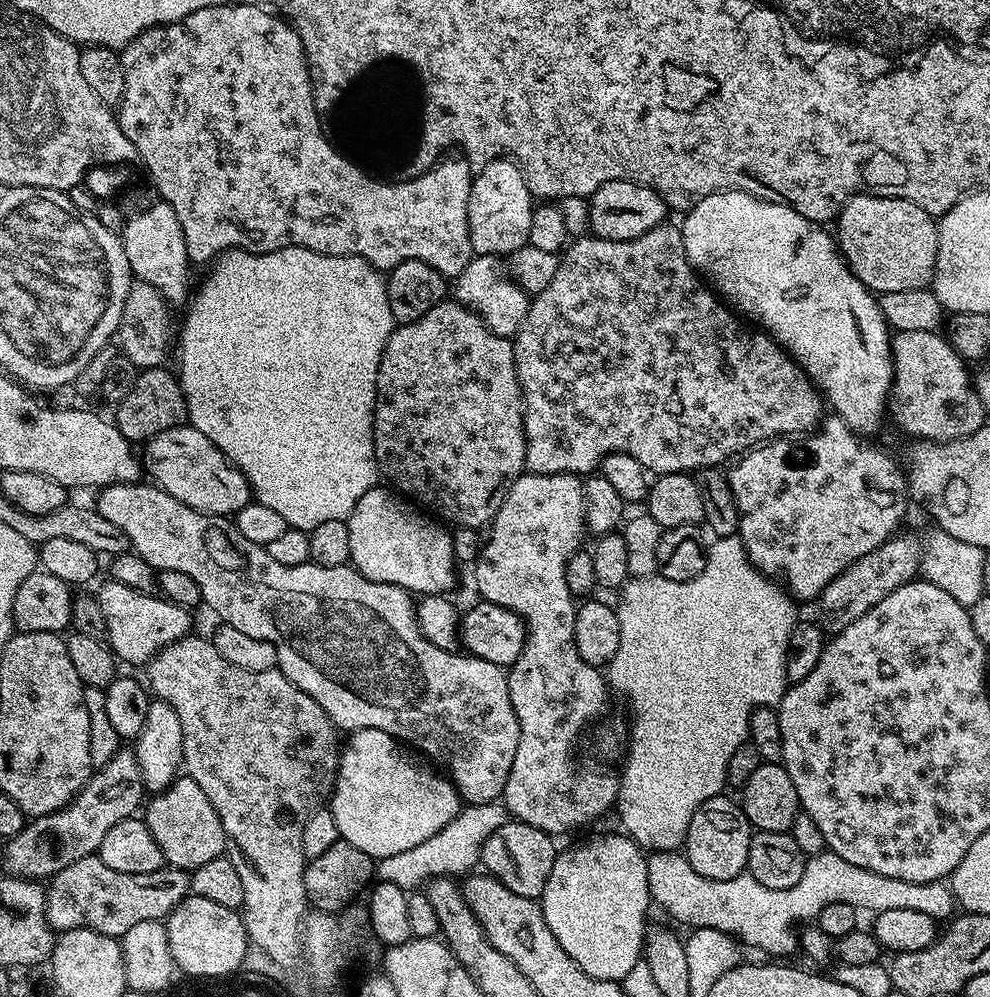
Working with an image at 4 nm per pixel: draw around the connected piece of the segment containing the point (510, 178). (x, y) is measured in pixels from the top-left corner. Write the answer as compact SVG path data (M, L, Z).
M511 158L489 160L483 165L480 173L471 177L472 189L468 195L468 229L470 230L470 246L477 256L511 257L512 253L528 244L530 234L530 218L534 207L534 197L528 188L528 180L524 169Z

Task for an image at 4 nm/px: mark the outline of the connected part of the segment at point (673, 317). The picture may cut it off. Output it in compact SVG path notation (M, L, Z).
M671 222L660 224L654 230L633 240L601 240L599 236L591 234L573 239L563 253L558 274L550 278L550 286L531 297L524 324L516 333L512 345L524 402L524 437L528 440L525 469L538 476L569 472L571 476L584 478L599 469L600 461L605 456L611 452L621 452L630 454L630 458L638 458L638 462L642 462L642 466L652 474L692 474L701 468L723 465L723 460L731 461L743 453L759 448L765 442L777 438L792 438L795 437L795 432L811 433L822 420L822 396L816 385L767 332L752 326L743 328L739 319L741 320L741 317L727 303L718 299L717 293L692 267L686 254L683 231L677 225L675 228Z

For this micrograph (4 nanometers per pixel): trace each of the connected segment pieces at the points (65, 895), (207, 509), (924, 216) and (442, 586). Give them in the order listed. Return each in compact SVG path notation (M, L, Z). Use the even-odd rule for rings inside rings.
M93 854L70 862L66 870L47 881L44 917L57 933L89 928L119 938L138 922L163 921L189 894L190 876L185 869L165 866L156 872L128 874L110 870L99 855Z
M171 428L147 441L142 464L151 483L186 506L207 516L231 517L253 499L248 479L224 457L222 450L197 428Z
M857 194L844 204L834 224L845 264L873 294L928 288L936 275L940 234L937 217L897 196Z
M380 487L366 490L346 521L350 530L351 567L368 580L393 584L421 597L451 593L458 571L452 532L447 527L435 528L427 515L411 512L407 503L397 499L387 487Z

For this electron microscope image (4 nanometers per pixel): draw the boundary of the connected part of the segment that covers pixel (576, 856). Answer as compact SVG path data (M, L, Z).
M619 834L620 836L600 836L597 840L588 840L585 844L580 844L577 848L568 848L559 853L554 862L554 866L550 870L550 878L546 882L544 892L538 898L540 901L540 909L544 912L546 918L546 926L550 926L550 934L554 934L554 938L558 938L558 946L562 946L562 950L566 950L566 954L570 954L570 958L576 963L583 972L590 974L595 980L615 980L623 981L626 974L630 974L630 970L634 970L634 966L641 963L642 949L644 946L644 937L646 935L646 927L644 923L648 920L648 906L652 899L651 892L648 889L647 882L647 859L639 844L632 841L631 836L627 834Z

